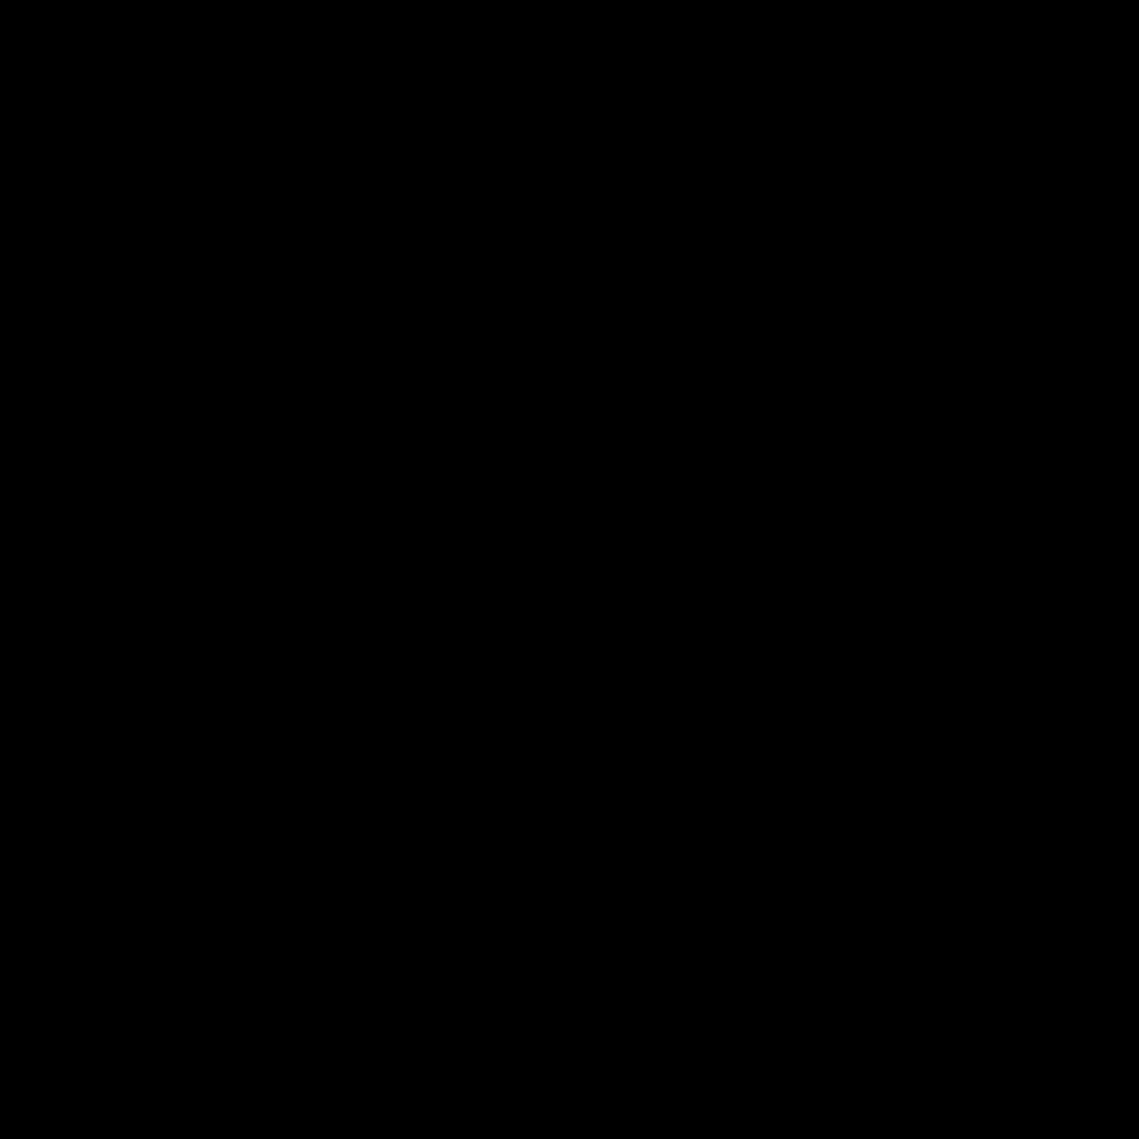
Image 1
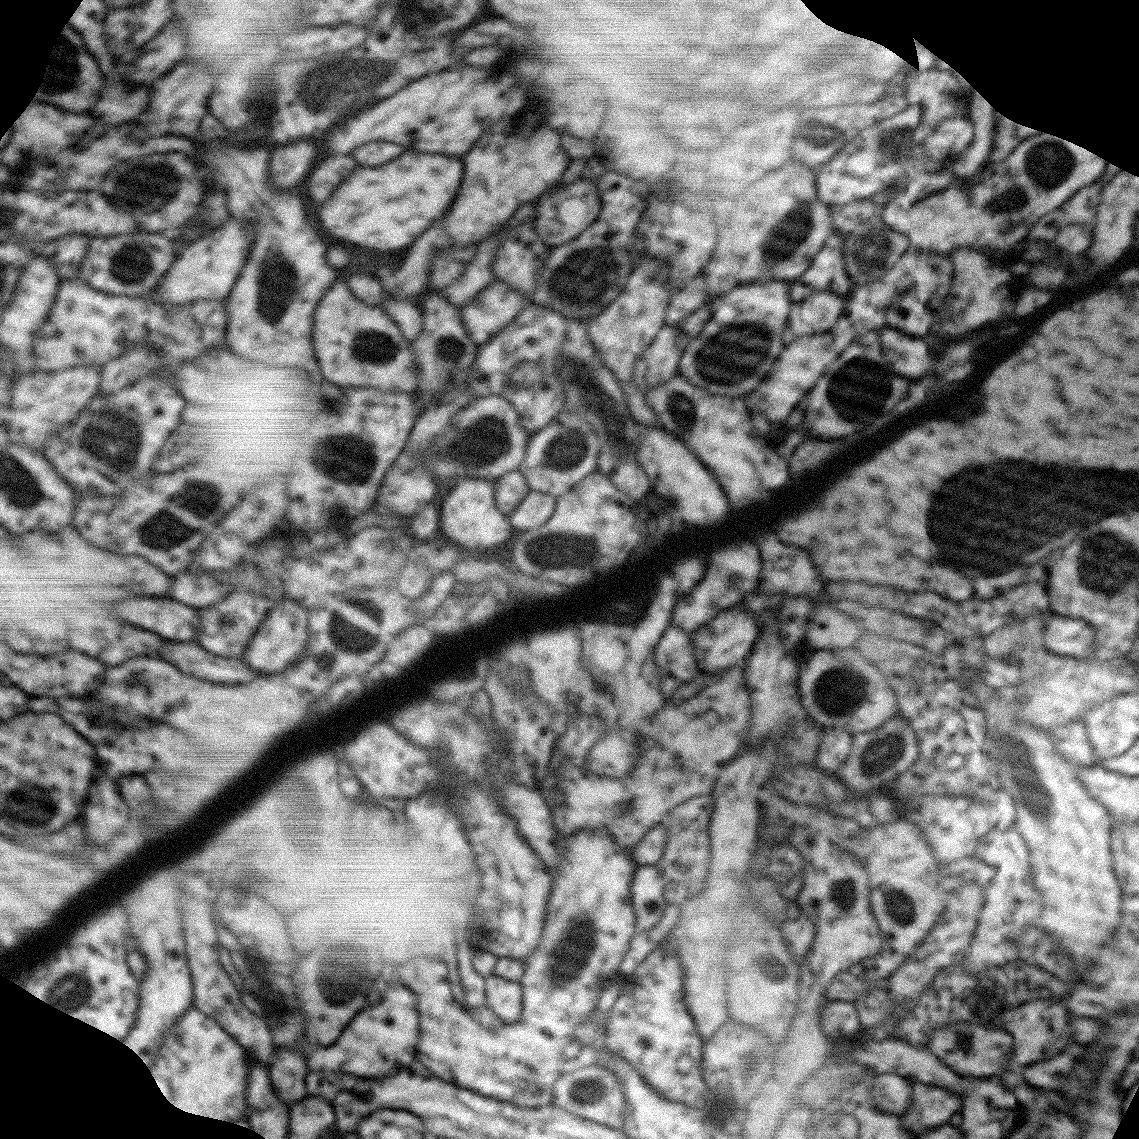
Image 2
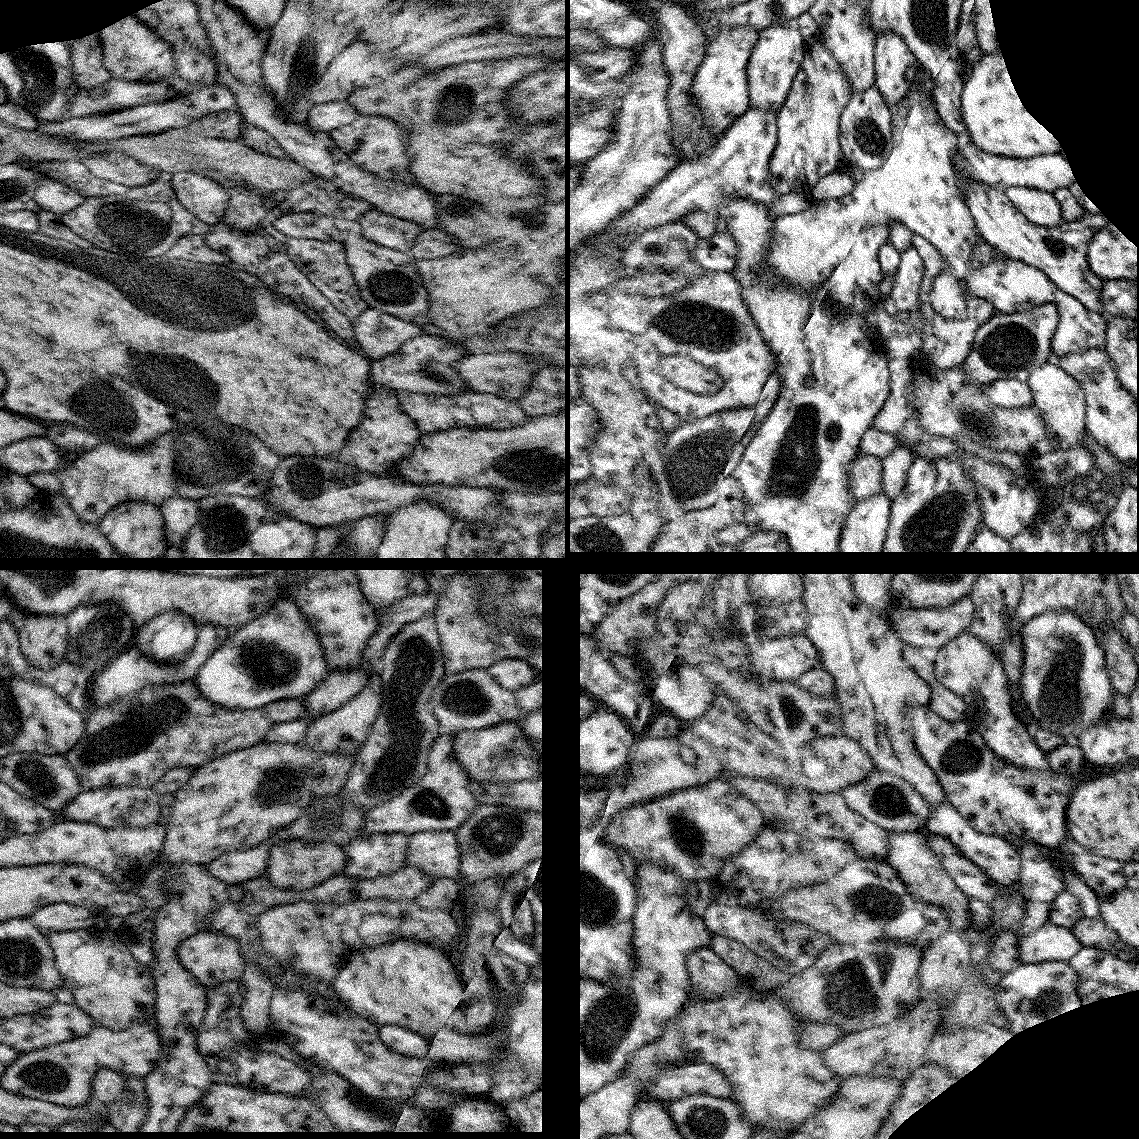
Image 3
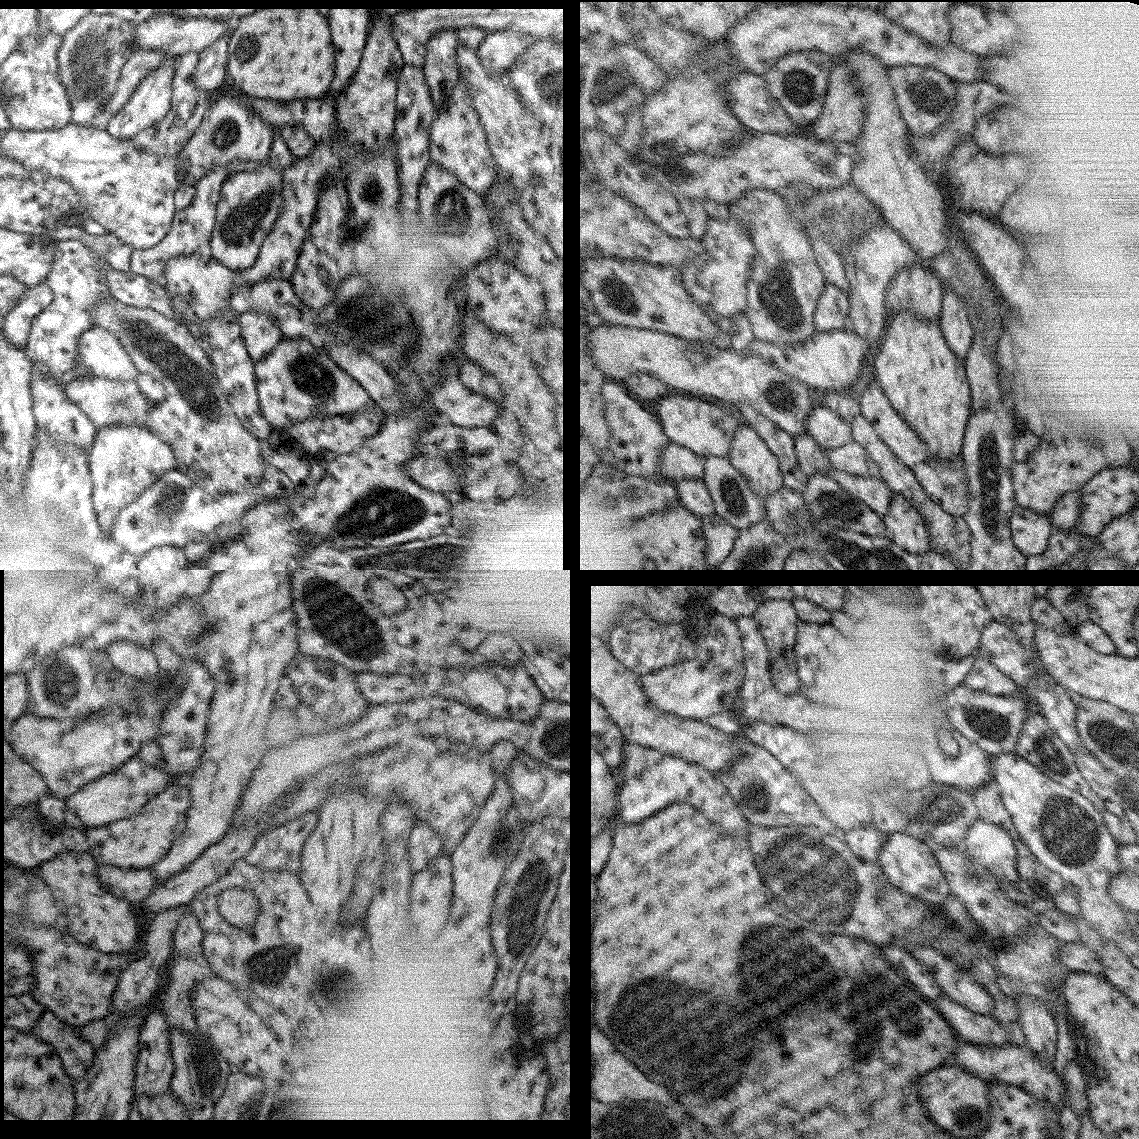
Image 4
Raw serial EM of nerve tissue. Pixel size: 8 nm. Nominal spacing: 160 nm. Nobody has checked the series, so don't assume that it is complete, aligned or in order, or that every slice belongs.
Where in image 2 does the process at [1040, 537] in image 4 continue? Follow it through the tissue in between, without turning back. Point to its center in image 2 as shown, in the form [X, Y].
[572, 102]

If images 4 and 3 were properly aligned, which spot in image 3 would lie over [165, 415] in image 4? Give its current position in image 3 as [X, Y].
[975, 372]

